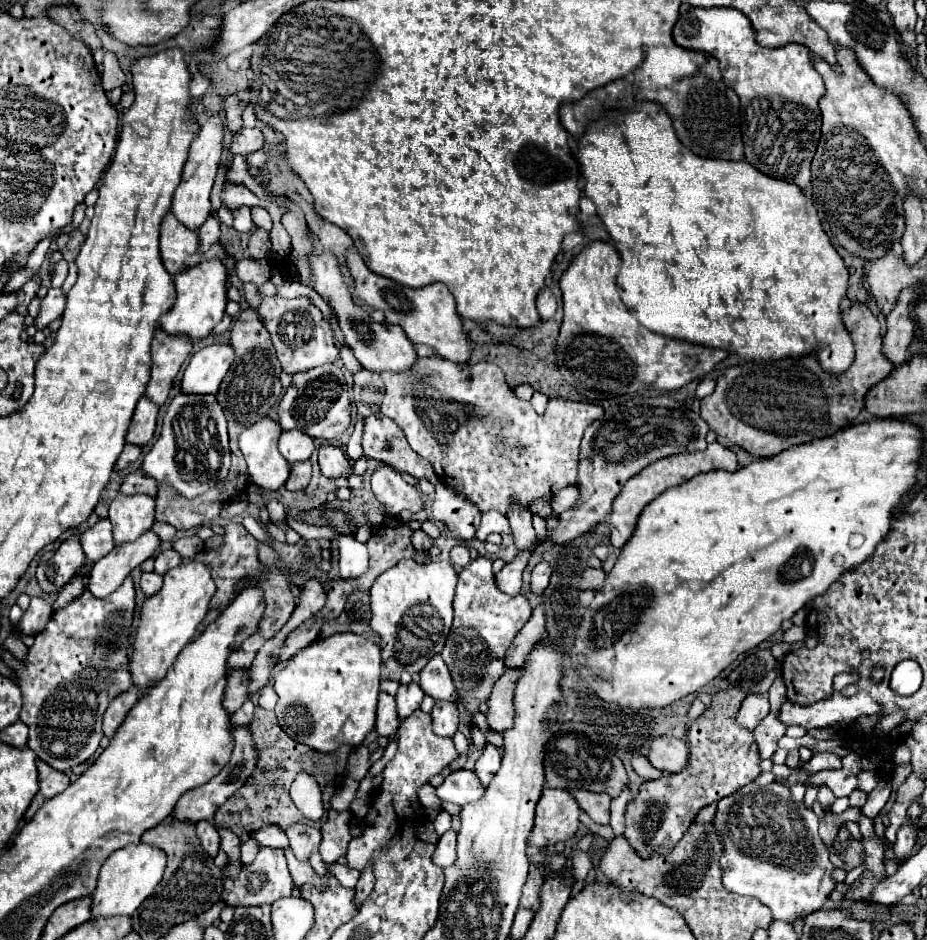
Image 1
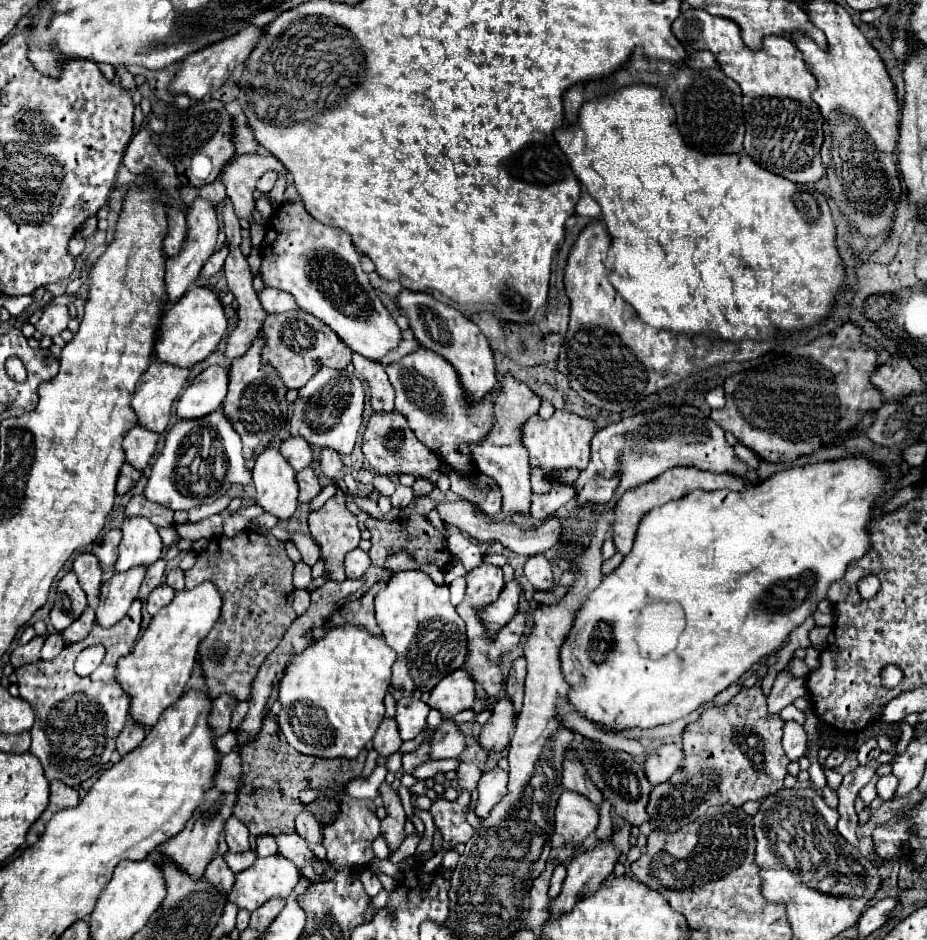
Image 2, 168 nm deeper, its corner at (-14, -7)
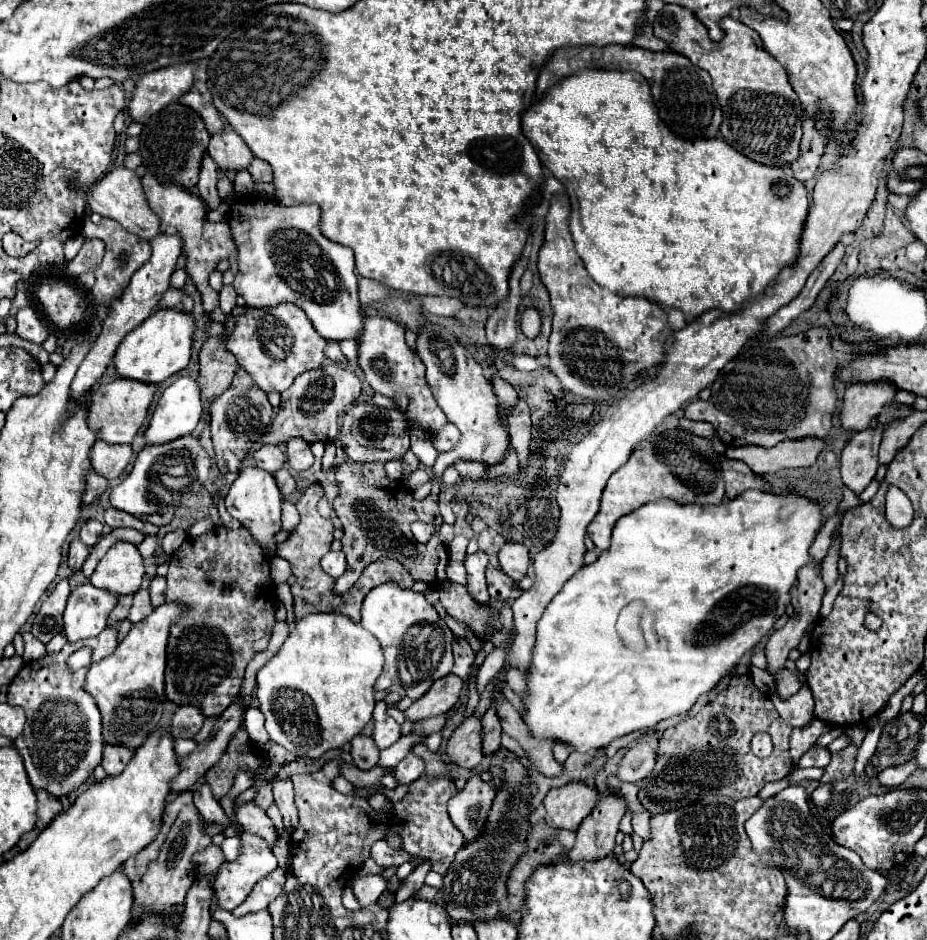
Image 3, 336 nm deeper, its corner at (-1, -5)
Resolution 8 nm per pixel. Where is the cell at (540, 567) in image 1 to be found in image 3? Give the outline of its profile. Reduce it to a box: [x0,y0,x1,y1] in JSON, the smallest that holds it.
[498,542,530,580]

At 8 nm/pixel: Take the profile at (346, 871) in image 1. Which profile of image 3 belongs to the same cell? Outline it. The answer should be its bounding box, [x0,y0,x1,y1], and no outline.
[354,876,386,906]

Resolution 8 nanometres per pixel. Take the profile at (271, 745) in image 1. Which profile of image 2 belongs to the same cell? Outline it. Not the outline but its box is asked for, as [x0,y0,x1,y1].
[233,712,367,836]

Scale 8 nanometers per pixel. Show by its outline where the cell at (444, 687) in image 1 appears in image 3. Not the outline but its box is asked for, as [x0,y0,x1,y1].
[404,674,464,722]

